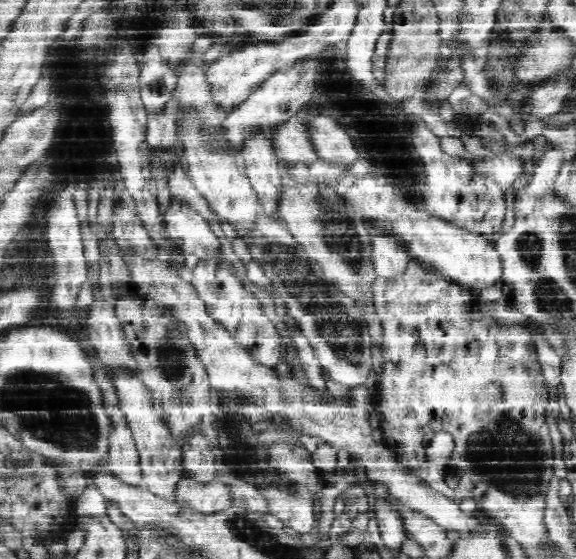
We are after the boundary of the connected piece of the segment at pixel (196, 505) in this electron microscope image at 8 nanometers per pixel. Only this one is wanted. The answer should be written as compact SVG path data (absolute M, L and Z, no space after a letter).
M183 478L178 484L178 492L174 500L181 507L200 513L200 515L216 515L232 506L226 487L218 480L208 484L198 484Z

